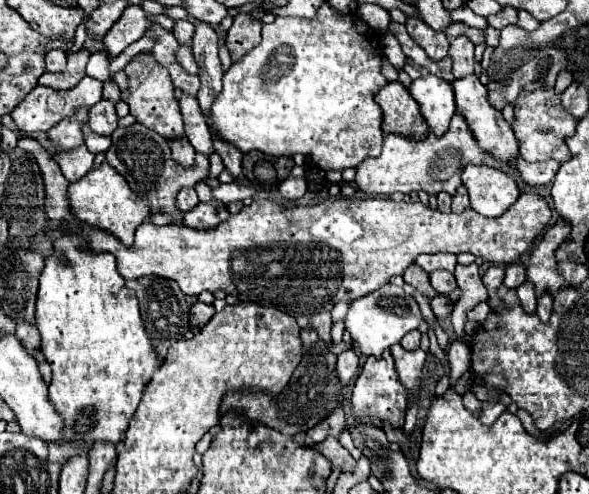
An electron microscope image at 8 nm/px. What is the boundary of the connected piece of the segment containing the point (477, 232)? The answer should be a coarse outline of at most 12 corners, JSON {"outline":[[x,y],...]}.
{"outline":[[256,198],[212,230],[82,226],[124,280],[304,324],[418,254],[512,264],[552,210]]}

